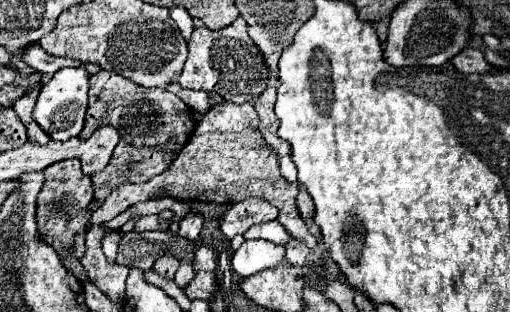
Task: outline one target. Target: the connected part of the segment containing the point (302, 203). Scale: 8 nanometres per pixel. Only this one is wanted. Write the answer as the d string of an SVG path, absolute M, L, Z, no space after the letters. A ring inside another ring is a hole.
M302 188L296 200L298 200L300 216L302 216L302 218L304 218L304 222L310 226L310 224L312 224L312 220L314 220L314 202L312 202L312 198L310 198L310 196L308 196L308 192Z

